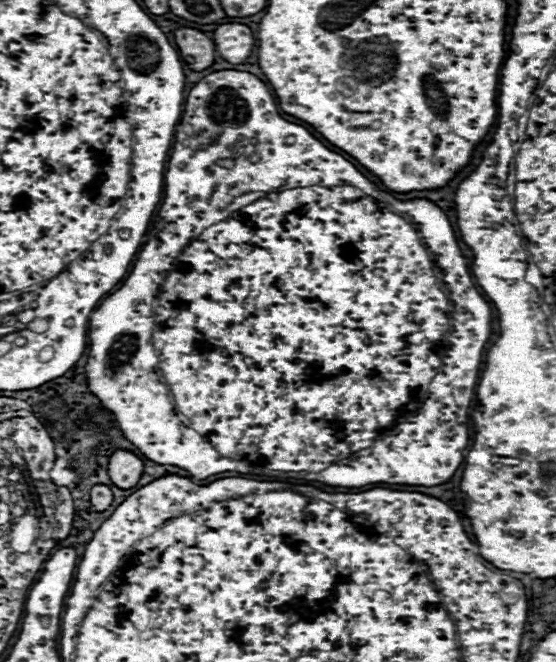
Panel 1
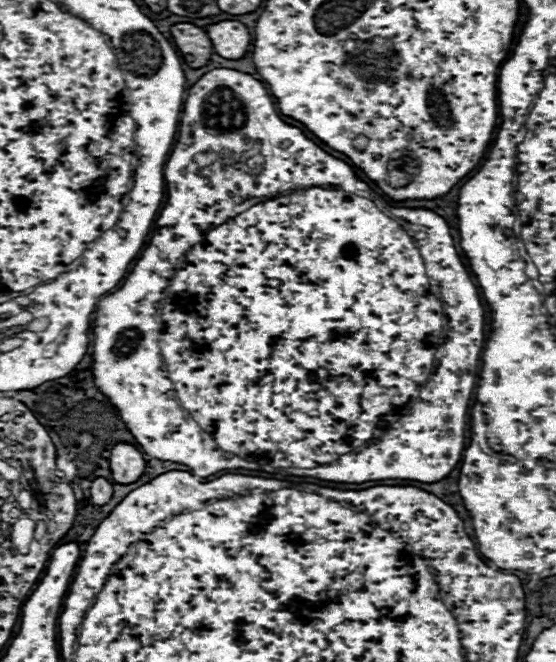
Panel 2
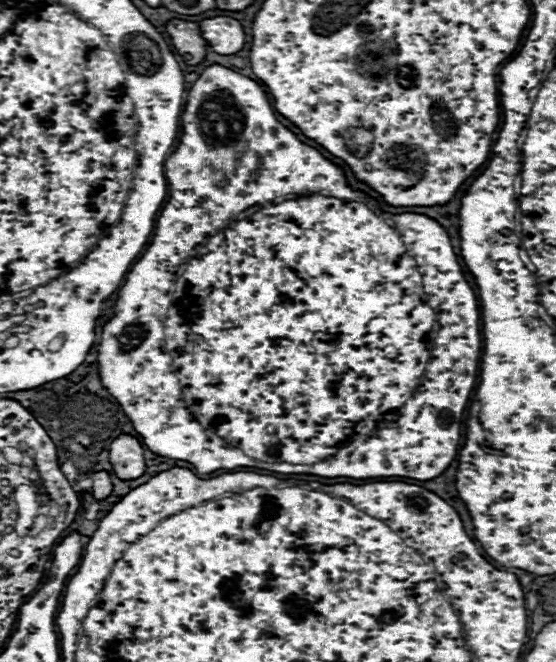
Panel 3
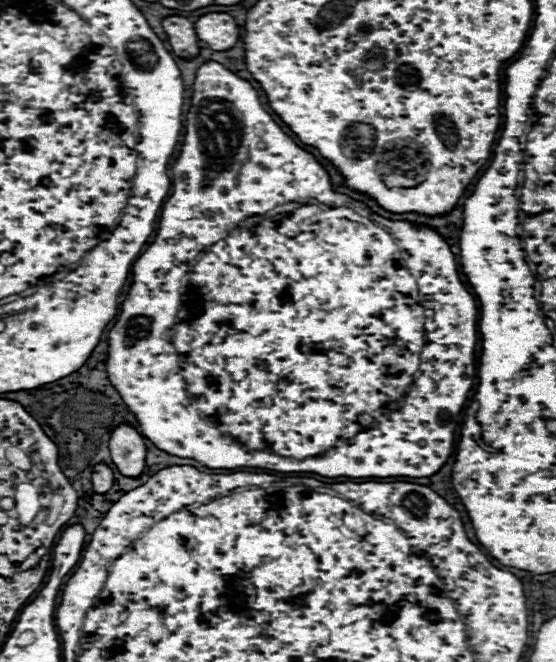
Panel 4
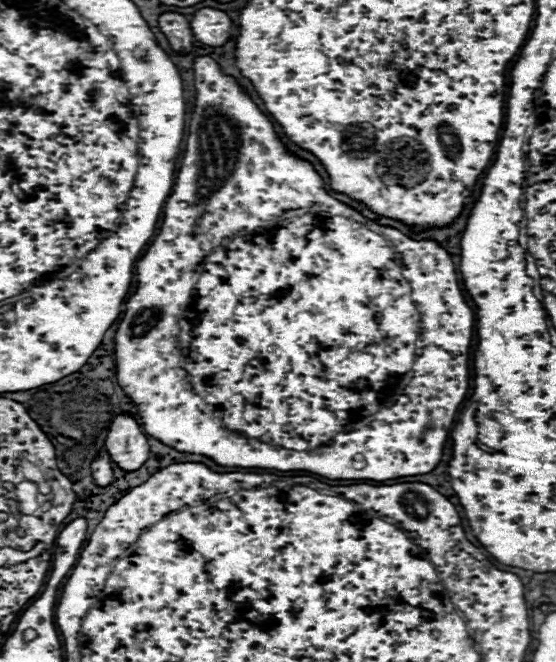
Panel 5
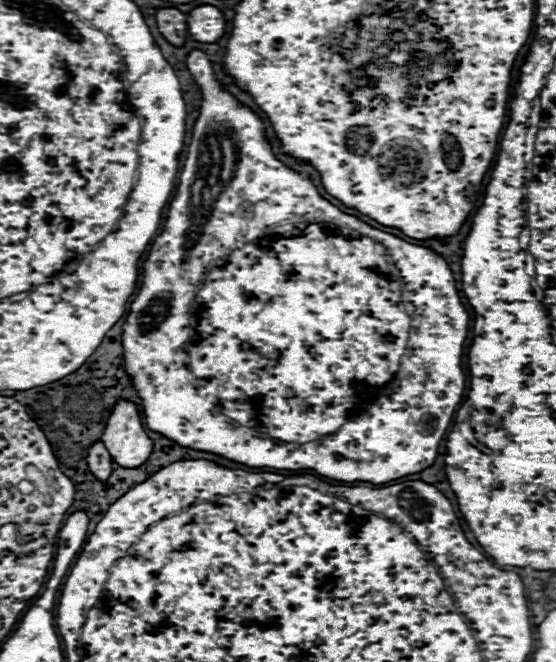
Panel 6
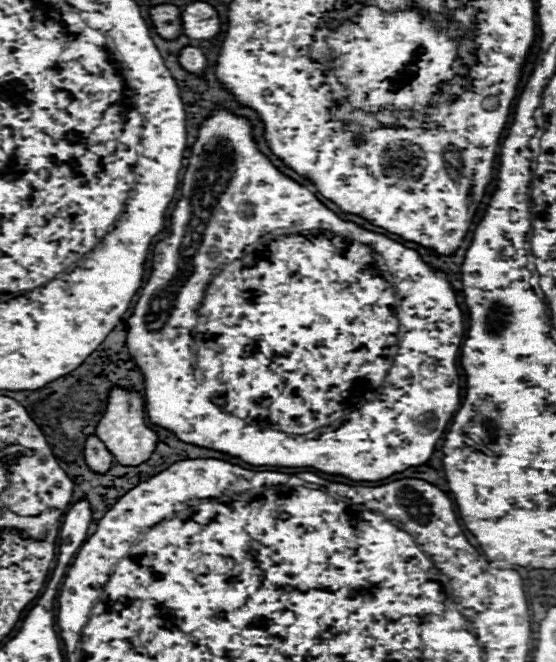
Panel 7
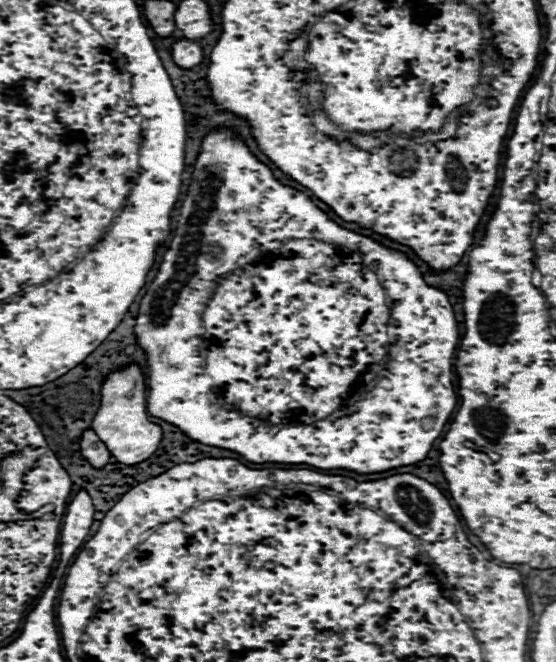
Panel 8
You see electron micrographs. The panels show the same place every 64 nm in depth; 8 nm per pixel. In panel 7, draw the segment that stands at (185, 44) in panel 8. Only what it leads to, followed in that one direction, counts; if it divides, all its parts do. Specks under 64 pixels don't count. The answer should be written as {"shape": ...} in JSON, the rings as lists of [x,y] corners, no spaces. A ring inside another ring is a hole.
{"shape":[[[186,46],[182,52],[180,52],[180,64],[184,70],[196,74],[196,76],[204,76],[206,72],[206,66],[208,66],[208,60],[204,56],[204,52],[200,48],[194,48],[194,46]]]}

